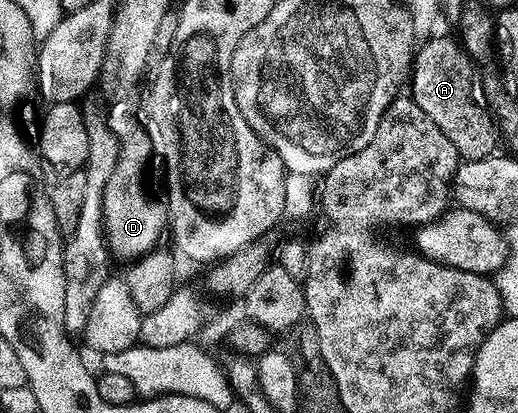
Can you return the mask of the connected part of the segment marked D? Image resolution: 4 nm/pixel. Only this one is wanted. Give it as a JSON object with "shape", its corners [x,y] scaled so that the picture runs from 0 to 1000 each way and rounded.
{"shape":[[[263,298],[259,308],[236,303],[222,315],[232,341],[232,380],[220,414],[203,431],[197,477],[197,540],[203,550],[210,605],[236,615],[245,627],[276,620],[307,591],[307,574],[322,557],[328,528],[322,499],[309,484],[290,482],[272,453],[278,397],[295,378],[293,349],[278,305]]]}

